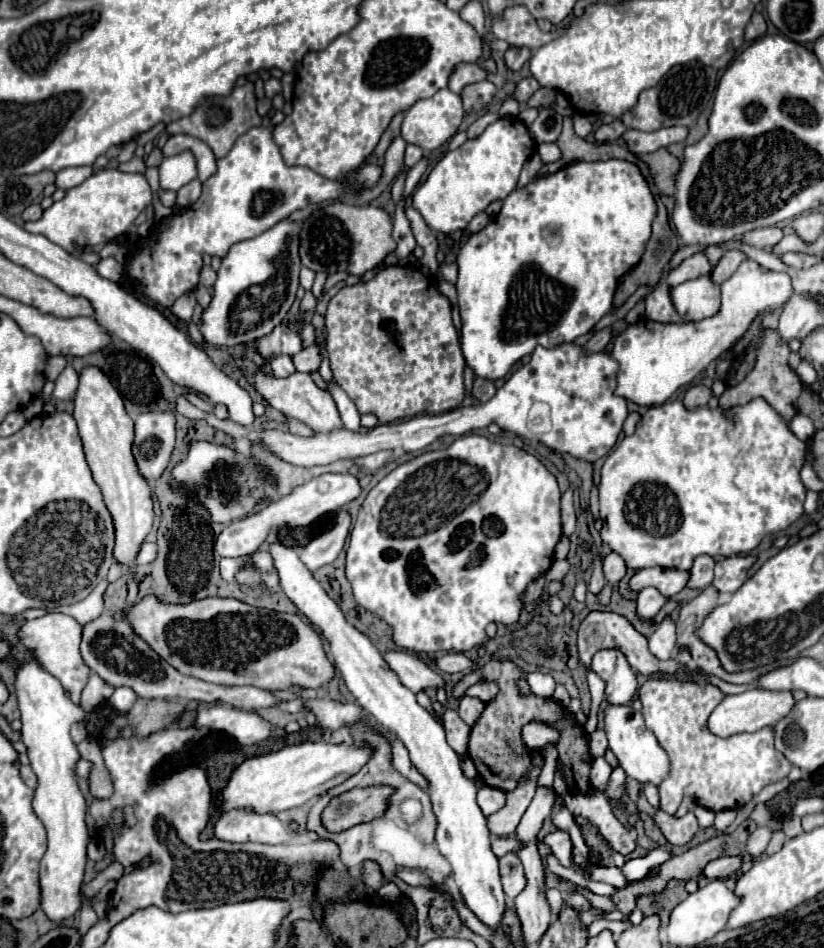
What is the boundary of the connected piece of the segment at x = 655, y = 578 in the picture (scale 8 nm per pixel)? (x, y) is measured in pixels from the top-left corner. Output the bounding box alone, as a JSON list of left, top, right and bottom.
[629,568,689,596]

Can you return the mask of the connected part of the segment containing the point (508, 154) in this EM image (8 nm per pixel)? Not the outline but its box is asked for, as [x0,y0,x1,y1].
[411,118,535,234]

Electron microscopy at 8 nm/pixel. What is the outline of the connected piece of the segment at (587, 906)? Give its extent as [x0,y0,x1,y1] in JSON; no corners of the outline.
[565,892,593,912]

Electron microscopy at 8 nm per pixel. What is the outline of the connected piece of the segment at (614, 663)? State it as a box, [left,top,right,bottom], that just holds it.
[593,648,637,706]

